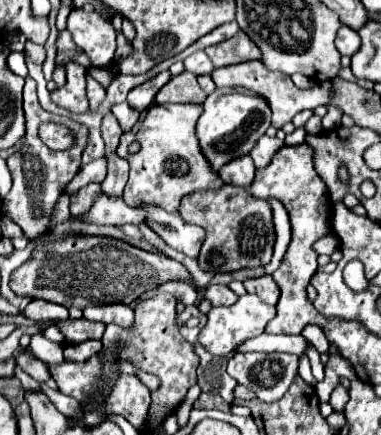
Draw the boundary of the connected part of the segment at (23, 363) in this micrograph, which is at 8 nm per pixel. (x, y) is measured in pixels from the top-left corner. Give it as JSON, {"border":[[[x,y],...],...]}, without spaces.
{"border":[[[20,354],[18,358],[16,358],[16,362],[18,362],[18,366],[26,372],[26,374],[30,374],[34,380],[38,380],[38,382],[46,382],[48,378],[50,378],[50,374],[48,374],[48,366],[42,362],[42,360],[38,360],[36,356],[32,356],[32,354]]]}

